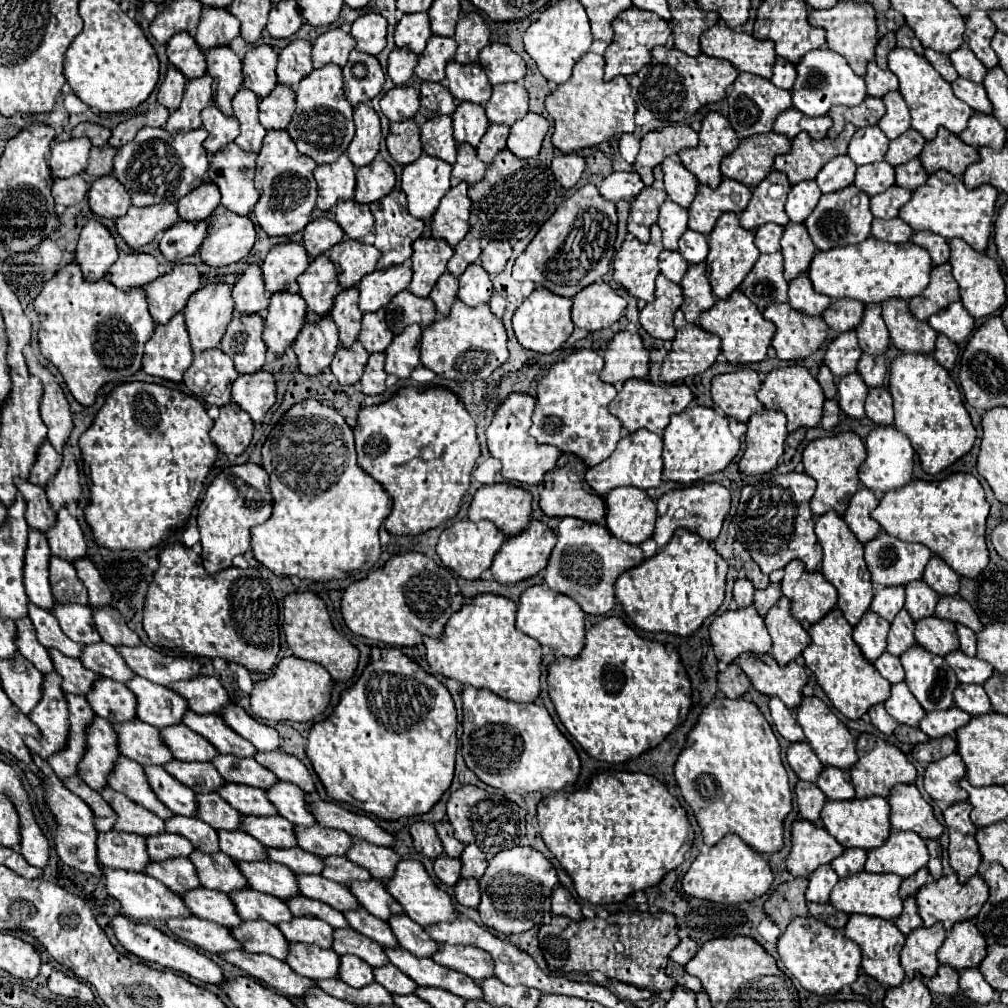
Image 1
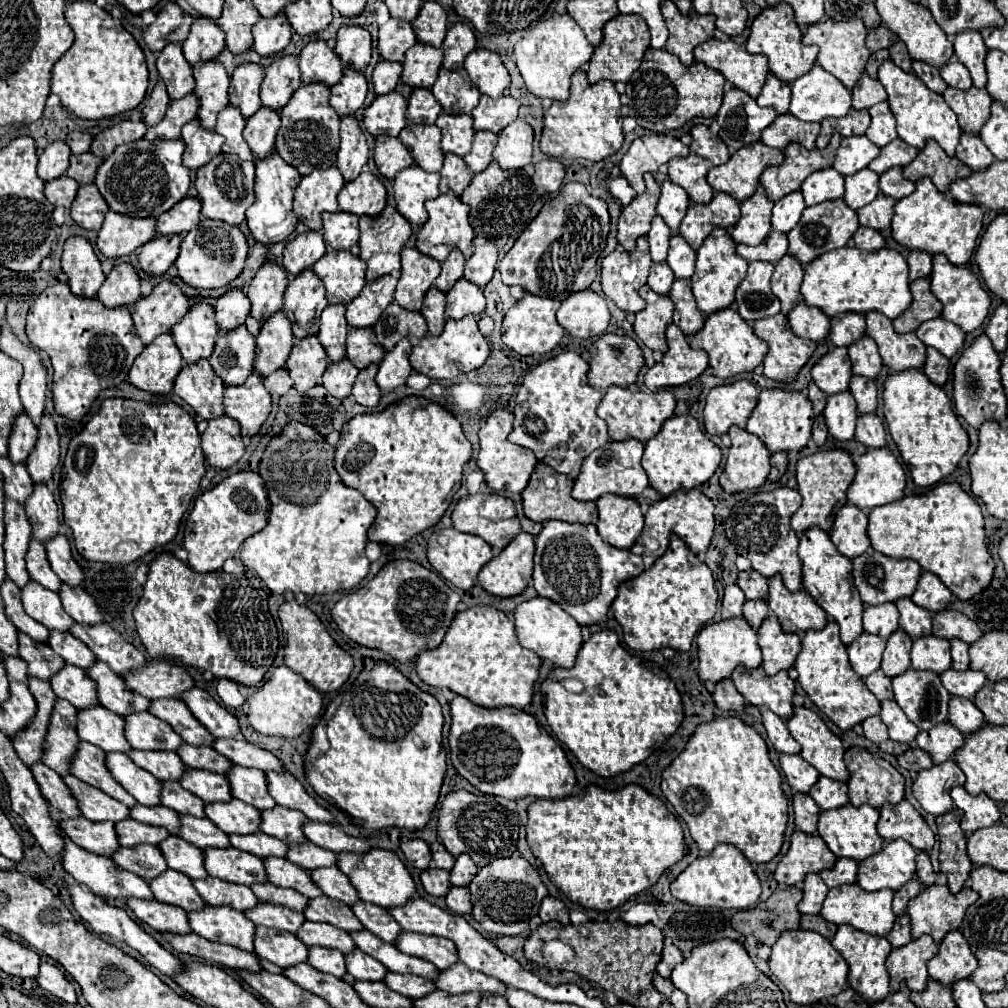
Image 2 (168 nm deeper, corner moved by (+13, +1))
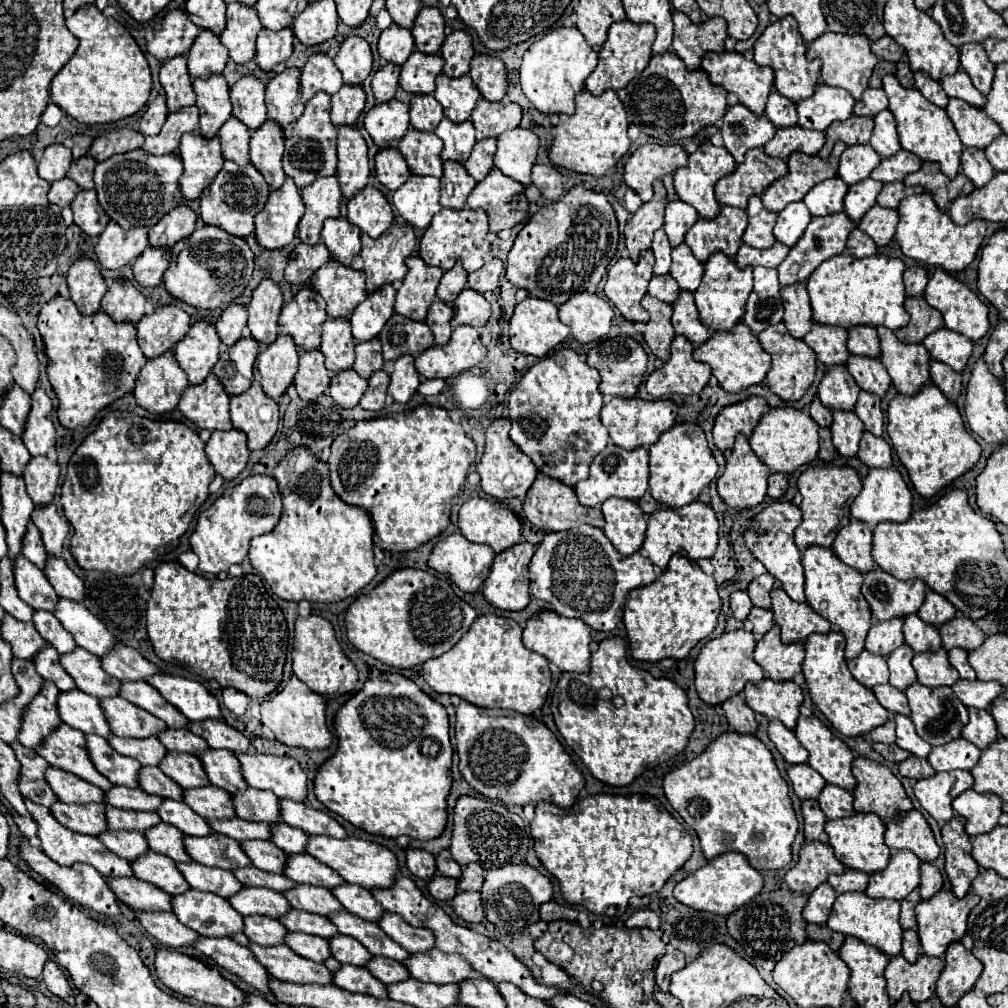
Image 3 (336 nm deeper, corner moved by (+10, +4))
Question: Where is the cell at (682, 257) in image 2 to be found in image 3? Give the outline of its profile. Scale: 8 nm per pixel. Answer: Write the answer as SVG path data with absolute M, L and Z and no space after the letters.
M686 243L672 249L670 275L676 279L676 283L680 285L682 291L694 293L700 287L700 281L704 275L704 265L692 255L692 251Z

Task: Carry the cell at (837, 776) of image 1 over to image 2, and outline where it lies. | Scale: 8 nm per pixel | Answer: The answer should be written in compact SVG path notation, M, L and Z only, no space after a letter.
M821 776L817 780L817 784L813 784L809 794L819 804L821 810L841 808L841 806L845 806L849 802L847 800L847 784L839 782L839 780L829 780L825 776Z

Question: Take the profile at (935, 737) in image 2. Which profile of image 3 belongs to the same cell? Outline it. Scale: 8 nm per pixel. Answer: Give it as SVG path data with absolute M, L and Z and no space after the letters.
M960 739L960 741L950 741L948 745L942 747L934 747L932 753L928 755L928 763L934 767L936 773L954 769L970 771L978 763L980 755L982 751L976 745L968 743L966 739Z

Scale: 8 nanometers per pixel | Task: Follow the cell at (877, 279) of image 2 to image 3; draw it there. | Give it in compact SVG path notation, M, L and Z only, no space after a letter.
M848 255L832 257L832 261L820 263L820 269L808 279L808 295L814 311L814 321L820 325L838 325L852 329L858 325L888 327L892 331L908 325L908 313L904 309L904 263L886 255L872 255L854 259Z

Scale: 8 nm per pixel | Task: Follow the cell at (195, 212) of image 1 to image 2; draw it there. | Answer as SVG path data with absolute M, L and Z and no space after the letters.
M185 196L177 202L165 216L157 218L157 234L183 234L193 230L201 218L201 200L193 196Z

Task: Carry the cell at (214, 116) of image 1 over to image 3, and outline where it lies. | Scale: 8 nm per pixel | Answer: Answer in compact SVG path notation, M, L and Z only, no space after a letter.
M186 133L180 141L180 159L184 173L180 177L180 195L184 203L196 201L214 181L224 165L218 137L204 139L200 133Z

